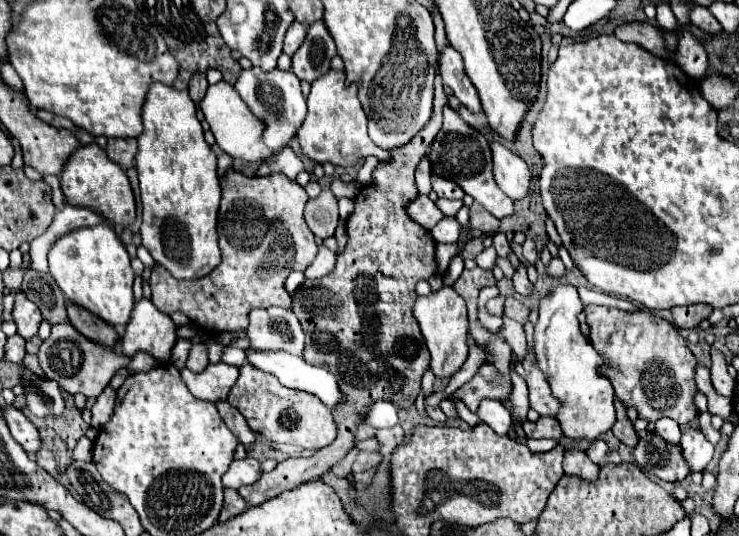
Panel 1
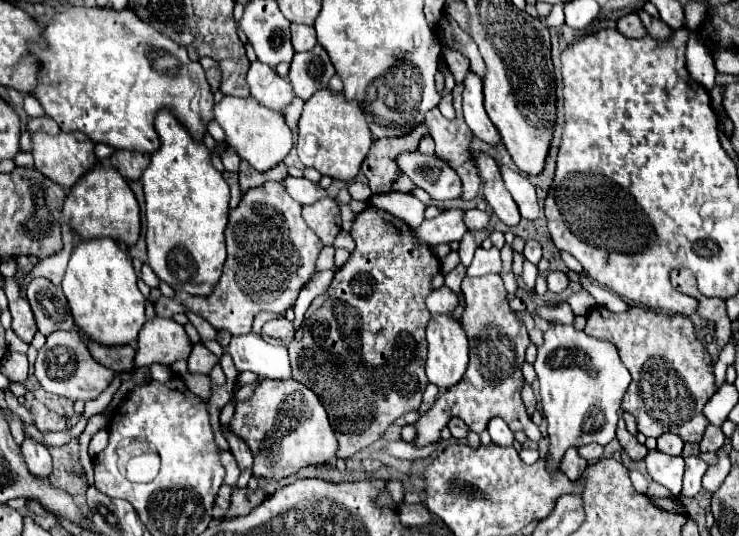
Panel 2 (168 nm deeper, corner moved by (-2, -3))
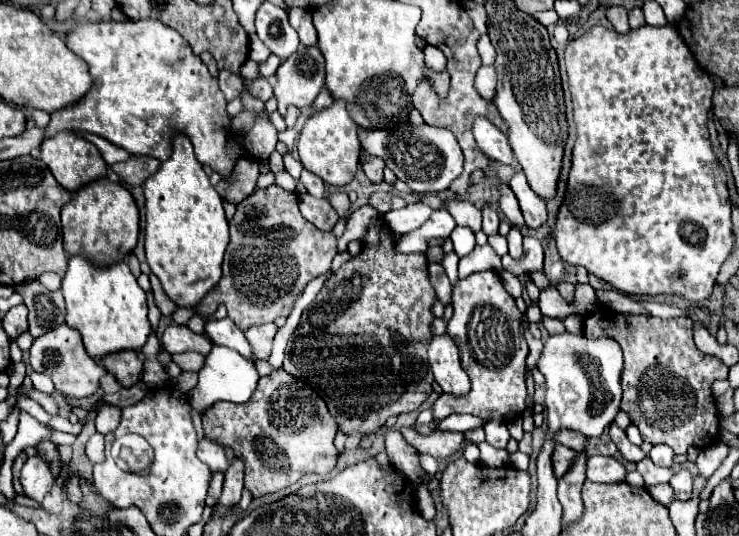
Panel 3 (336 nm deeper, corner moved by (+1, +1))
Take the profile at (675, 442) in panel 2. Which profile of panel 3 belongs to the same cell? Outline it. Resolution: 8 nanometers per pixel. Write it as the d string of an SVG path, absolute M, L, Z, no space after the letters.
M658 444L658 446L654 446L652 450L650 450L650 454L648 454L656 464L660 464L660 466L672 466L674 464L674 450L670 448L670 446L664 446L664 444Z

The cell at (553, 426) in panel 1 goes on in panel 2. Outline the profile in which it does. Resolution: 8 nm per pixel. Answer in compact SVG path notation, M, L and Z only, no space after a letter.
M487 274L479 278L465 276L461 288L465 294L465 312L459 322L463 324L469 340L469 368L463 380L455 388L443 392L429 408L429 412L425 412L417 420L415 444L425 446L437 442L441 430L449 424L451 418L461 418L475 434L481 434L483 430L487 430L489 420L495 416L503 418L513 432L523 430L529 440L539 442L541 432L527 416L521 400L523 388L521 366L525 362L529 336L527 332L523 336L523 326L507 302L507 292L503 288L501 276L499 274Z

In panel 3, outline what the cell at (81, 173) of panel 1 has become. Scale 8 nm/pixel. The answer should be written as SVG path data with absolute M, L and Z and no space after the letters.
M108 178L92 180L74 192L74 198L62 206L64 250L70 256L88 256L96 264L112 264L124 260L138 242L138 206L132 194Z

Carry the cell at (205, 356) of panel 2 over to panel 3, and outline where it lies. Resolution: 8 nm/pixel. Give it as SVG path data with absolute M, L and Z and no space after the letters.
M182 352L182 354L176 354L172 356L172 360L182 368L182 370L192 370L192 372L200 372L200 368L204 366L204 360L206 356L200 356L198 352Z

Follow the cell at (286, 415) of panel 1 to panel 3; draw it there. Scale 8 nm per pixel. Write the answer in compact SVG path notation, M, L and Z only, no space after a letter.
M276 370L274 374L260 378L256 392L244 404L216 402L210 410L202 414L202 424L204 434L208 438L216 440L222 446L230 446L234 454L244 460L246 464L244 486L252 492L254 498L282 490L294 484L304 474L328 474L338 460L338 452L334 448L334 436L338 428L324 400L308 384L304 384L304 380L296 380L284 370Z

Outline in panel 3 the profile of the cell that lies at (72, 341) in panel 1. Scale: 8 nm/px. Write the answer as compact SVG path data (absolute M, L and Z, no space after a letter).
M62 324L52 328L50 332L46 332L44 336L36 338L32 348L30 348L30 364L36 372L42 372L46 376L52 378L56 392L70 396L70 398L88 398L98 390L98 380L106 374L106 368L100 366L94 358L88 356L80 334Z

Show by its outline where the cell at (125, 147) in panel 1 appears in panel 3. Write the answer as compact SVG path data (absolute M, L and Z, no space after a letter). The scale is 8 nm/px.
M130 156L128 160L112 164L110 168L118 174L122 182L140 186L148 176L152 176L152 172L156 172L158 166L160 166L160 160L152 156Z

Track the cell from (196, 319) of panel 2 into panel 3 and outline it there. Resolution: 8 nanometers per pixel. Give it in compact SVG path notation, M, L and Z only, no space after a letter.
M218 344L212 346L210 354L206 356L206 364L204 364L204 368L200 370L198 376L200 376L200 378L198 378L198 384L196 384L194 390L188 394L188 398L190 398L192 408L198 410L200 414L202 414L206 408L210 408L214 402L218 402L218 400L228 400L228 402L236 402L236 404L246 402L246 400L254 394L256 382L258 382L258 378L260 378L258 372L256 372L256 368L254 368L254 362L244 360L240 354L232 352L230 348L218 346Z

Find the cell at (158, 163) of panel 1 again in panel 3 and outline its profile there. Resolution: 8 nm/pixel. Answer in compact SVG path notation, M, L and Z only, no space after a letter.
M182 132L172 136L172 154L164 160L156 174L152 174L144 184L146 196L146 262L152 274L158 276L162 282L164 292L176 306L190 306L194 308L200 298L214 288L214 284L222 276L222 256L228 246L228 220L224 216L222 198L216 188L210 184L210 176L204 172L202 164L196 160L192 142Z

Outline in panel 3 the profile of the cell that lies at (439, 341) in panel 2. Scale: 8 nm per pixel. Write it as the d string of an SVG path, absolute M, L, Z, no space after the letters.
M448 334L432 336L428 346L428 362L434 380L444 392L464 394L470 388L468 374L460 366L460 356L454 340Z

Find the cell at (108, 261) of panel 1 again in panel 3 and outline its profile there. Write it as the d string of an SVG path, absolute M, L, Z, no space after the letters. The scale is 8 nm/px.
M70 256L68 270L62 278L62 294L66 300L66 324L76 328L82 334L84 348L92 358L100 358L110 352L120 350L138 350L146 344L146 338L150 334L150 322L148 322L148 306L146 306L146 292L138 286L136 278L132 276L126 262L114 262L110 266L98 266L86 260L84 256Z

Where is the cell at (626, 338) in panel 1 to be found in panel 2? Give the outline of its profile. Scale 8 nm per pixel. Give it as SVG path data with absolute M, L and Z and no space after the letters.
M595 306L587 316L583 332L617 346L619 356L633 378L621 406L635 416L639 432L647 438L659 438L661 434L671 432L683 442L701 442L705 428L709 426L709 420L703 416L703 406L715 394L717 384L713 360L687 316L647 308L631 308L623 314L615 314L605 306Z

